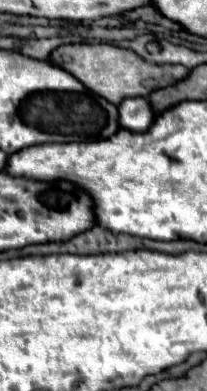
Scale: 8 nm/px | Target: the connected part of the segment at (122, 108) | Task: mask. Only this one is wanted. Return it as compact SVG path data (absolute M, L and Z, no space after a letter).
M126 98L118 106L118 112L120 112L118 116L120 128L134 130L134 132L146 132L156 118L148 98Z

